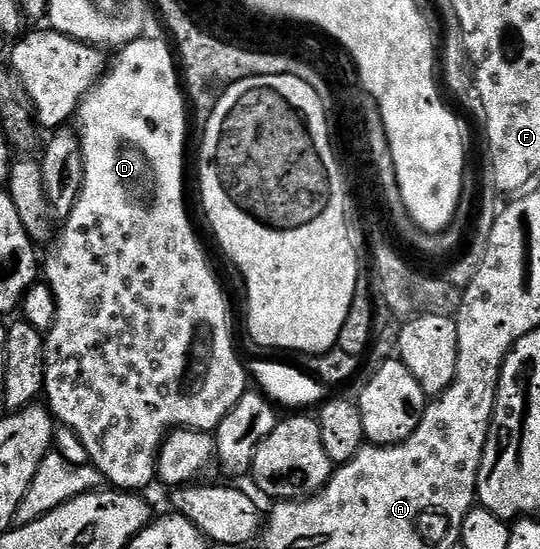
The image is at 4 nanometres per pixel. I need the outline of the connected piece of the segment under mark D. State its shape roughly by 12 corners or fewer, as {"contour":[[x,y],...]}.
{"contour":[[177,57],[75,110],[45,404],[119,491],[248,392]]}

